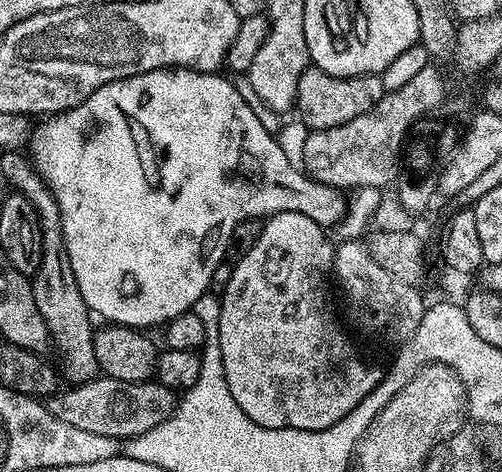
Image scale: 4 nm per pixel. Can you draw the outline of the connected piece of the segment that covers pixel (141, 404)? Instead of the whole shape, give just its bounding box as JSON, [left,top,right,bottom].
[45,374,176,442]

